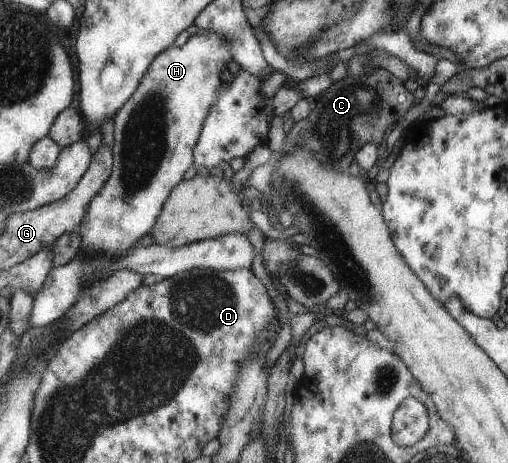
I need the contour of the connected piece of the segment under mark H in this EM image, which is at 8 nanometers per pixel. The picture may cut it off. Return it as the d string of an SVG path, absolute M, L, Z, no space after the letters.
M200 30L190 35L182 46L168 46L153 58L137 89L112 118L112 172L77 229L83 240L80 253L86 256L106 255L116 260L130 247L136 248L138 238L149 232L157 220L158 212L161 212L162 204L165 204L170 192L183 179L182 174L192 164L192 146L197 144L205 116L217 101L217 90L222 84L220 74L231 60L229 43L221 35L214 31Z

